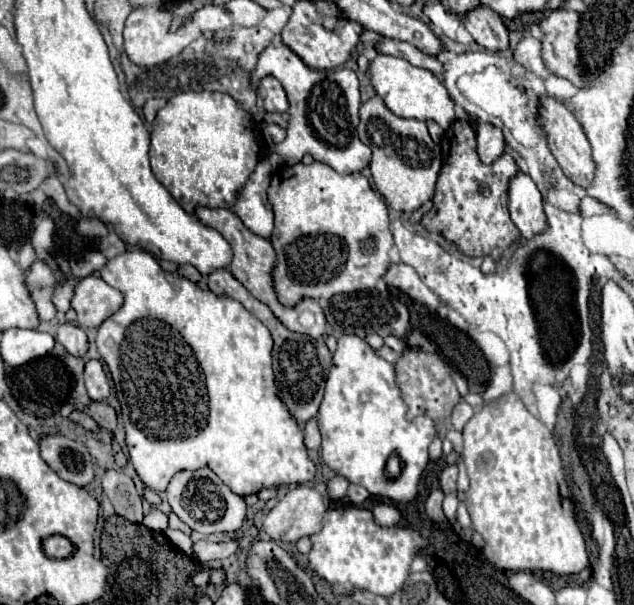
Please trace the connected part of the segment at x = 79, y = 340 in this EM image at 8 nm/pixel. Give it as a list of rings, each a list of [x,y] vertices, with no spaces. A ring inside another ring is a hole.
[[[62,324],[58,328],[58,336],[56,340],[66,348],[68,354],[76,356],[76,358],[84,358],[88,352],[88,340],[86,340],[86,332],[82,326],[78,324]]]

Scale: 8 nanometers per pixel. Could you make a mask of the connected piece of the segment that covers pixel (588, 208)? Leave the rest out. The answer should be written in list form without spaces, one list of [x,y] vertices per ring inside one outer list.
[[[584,196],[584,198],[580,200],[580,206],[578,206],[580,216],[606,214],[606,210],[610,210],[610,208],[608,208],[608,206],[604,206],[604,204],[600,204],[600,202],[596,202],[596,200],[594,200],[594,198],[590,198],[590,196]]]

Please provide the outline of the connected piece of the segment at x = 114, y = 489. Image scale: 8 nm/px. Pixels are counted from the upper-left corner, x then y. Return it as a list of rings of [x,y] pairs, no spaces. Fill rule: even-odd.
[[[106,470],[102,476],[102,488],[104,494],[110,498],[112,506],[116,508],[116,514],[140,524],[142,522],[142,498],[134,488],[132,478],[122,474],[120,470]]]

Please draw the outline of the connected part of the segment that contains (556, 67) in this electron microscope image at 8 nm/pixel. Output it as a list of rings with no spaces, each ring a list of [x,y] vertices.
[[[552,10],[548,18],[542,20],[542,58],[546,68],[570,80],[574,86],[582,88],[588,84],[588,78],[578,68],[580,52],[578,52],[578,26],[580,14],[574,10]]]

